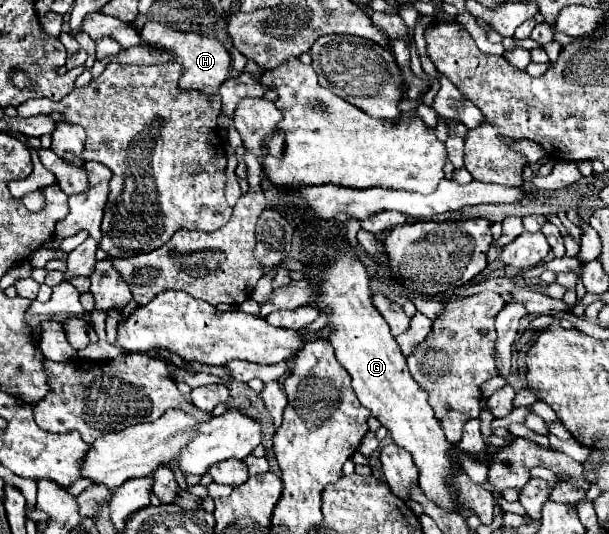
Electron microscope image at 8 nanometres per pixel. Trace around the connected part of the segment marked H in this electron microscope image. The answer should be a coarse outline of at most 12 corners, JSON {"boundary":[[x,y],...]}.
{"boundary":[[147,21],[141,37],[175,53],[181,89],[217,93],[231,55],[201,33]]}

